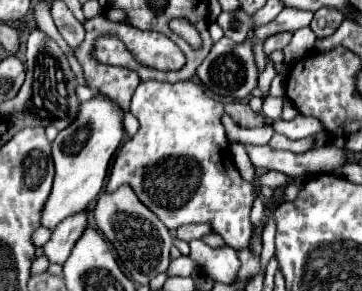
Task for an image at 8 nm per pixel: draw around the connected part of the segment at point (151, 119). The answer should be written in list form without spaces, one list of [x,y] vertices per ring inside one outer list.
[[[191,80],[175,84],[141,82],[131,100],[131,114],[139,120],[139,132],[119,148],[111,166],[107,192],[115,192],[121,184],[129,184],[141,202],[155,212],[169,230],[177,230],[181,224],[209,224],[227,246],[235,250],[247,248],[253,234],[249,212],[253,208],[257,188],[251,182],[245,182],[233,164],[229,140],[221,126],[223,104],[209,98],[203,88]]]

